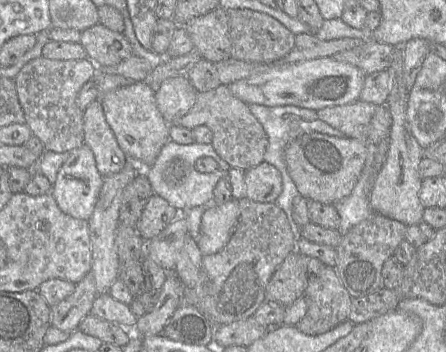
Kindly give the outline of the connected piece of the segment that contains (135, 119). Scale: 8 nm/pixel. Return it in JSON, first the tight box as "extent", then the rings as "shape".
{"extent":[98,81,170,168],"shape":[[[145,81],[132,82],[102,94],[98,100],[103,107],[106,121],[126,157],[130,157],[141,168],[151,166],[163,146],[170,140],[170,124],[158,109],[153,88]]]}

